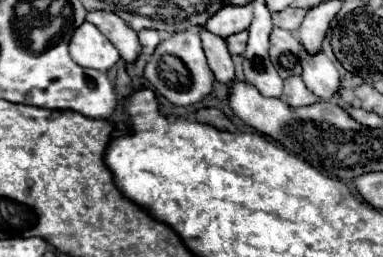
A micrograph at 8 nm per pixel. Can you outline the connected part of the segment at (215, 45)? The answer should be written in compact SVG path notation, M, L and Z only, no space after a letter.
M201 29L201 41L203 41L203 49L205 49L205 55L207 55L207 61L209 61L209 67L211 71L215 73L215 79L219 83L233 83L235 81L235 71L233 71L233 61L231 61L231 55L227 51L227 45L221 37Z

